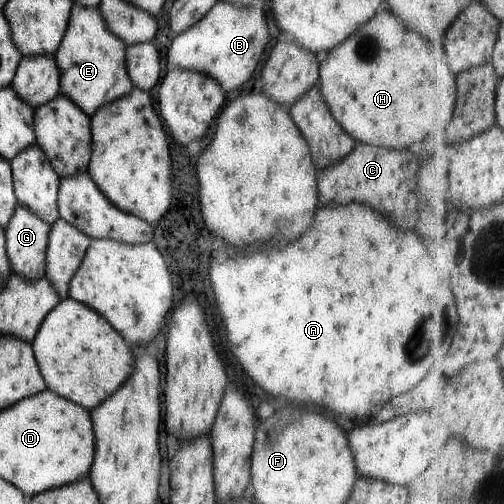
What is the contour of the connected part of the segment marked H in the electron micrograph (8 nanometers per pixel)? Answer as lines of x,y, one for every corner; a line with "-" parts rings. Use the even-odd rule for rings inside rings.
378,12
370,22
358,26
344,42
334,46
319,65
320,94
324,96
328,110
336,122
354,138
364,143
384,148
404,148
412,142
424,140
430,132
446,130
454,118
458,80
448,64
446,50
430,50
430,40
420,36
416,30
404,26
392,12
-
382,52
390,52
398,58
398,68
378,68

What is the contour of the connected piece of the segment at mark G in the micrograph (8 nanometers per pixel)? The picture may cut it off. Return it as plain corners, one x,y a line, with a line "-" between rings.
16,204
5,230
11,272
18,272
28,280
45,275
50,230
50,224
32,214
29,208

